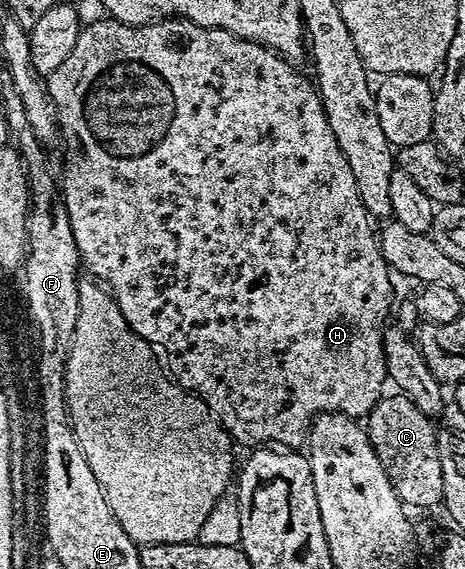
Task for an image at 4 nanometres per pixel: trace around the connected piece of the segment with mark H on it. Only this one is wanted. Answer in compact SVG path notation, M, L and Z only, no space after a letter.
M182 17L150 21L145 25L127 25L115 19L101 19L98 23L81 28L78 43L74 43L74 51L70 51L70 55L66 55L66 63L62 63L62 67L58 67L46 77L48 93L52 96L63 136L66 141L68 137L68 145L72 148L72 154L69 155L68 162L64 165L62 196L70 219L70 227L74 231L74 243L80 252L83 268L85 270L88 268L92 272L89 274L95 280L107 286L112 297L118 303L126 323L138 336L143 337L153 346L161 347L160 345L164 345L162 357L172 380L188 392L201 397L208 404L208 409L212 414L219 419L220 425L228 432L233 442L240 444L241 441L242 444L248 445L247 447L260 447L265 443L275 443L280 447L303 446L313 421L322 413L345 413L347 417L367 418L385 392L384 385L386 386L388 381L382 335L386 328L386 322L389 320L389 318L387 319L388 308L391 310L394 305L394 300L392 301L393 274L380 250L377 230L358 195L358 187L354 183L354 171L350 171L350 163L346 163L346 155L342 155L342 147L338 147L338 139L334 139L334 131L330 131L330 123L326 119L324 104L320 102L320 94L315 84L309 78L307 81L292 65L295 64L291 60L281 57L276 50L269 49L268 46L259 41L248 41L247 38L239 37L226 29L207 29L193 21L186 21Z

